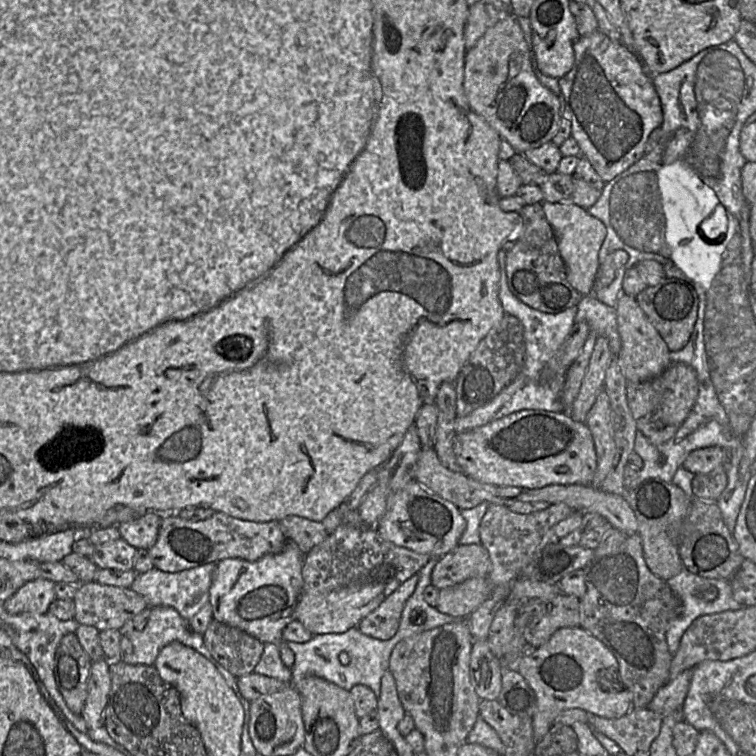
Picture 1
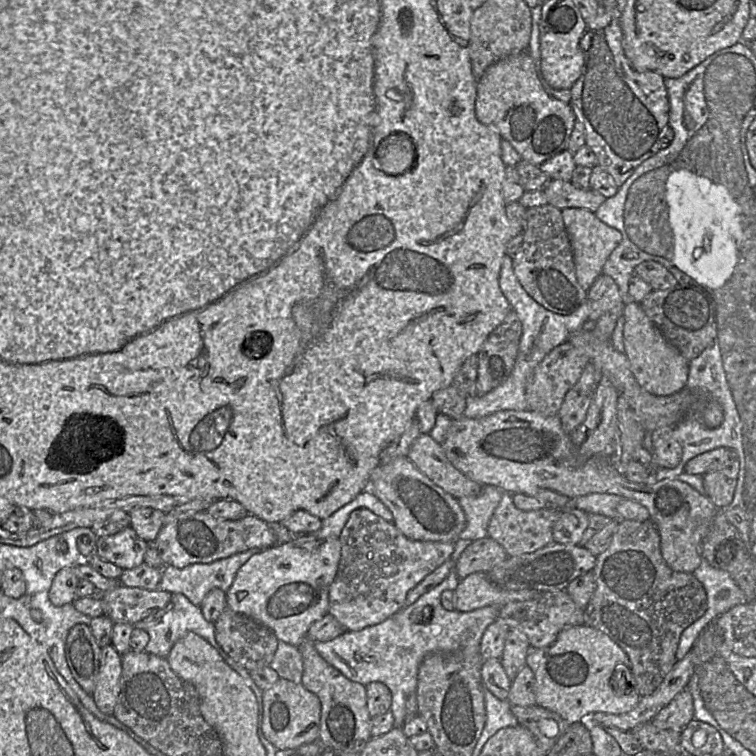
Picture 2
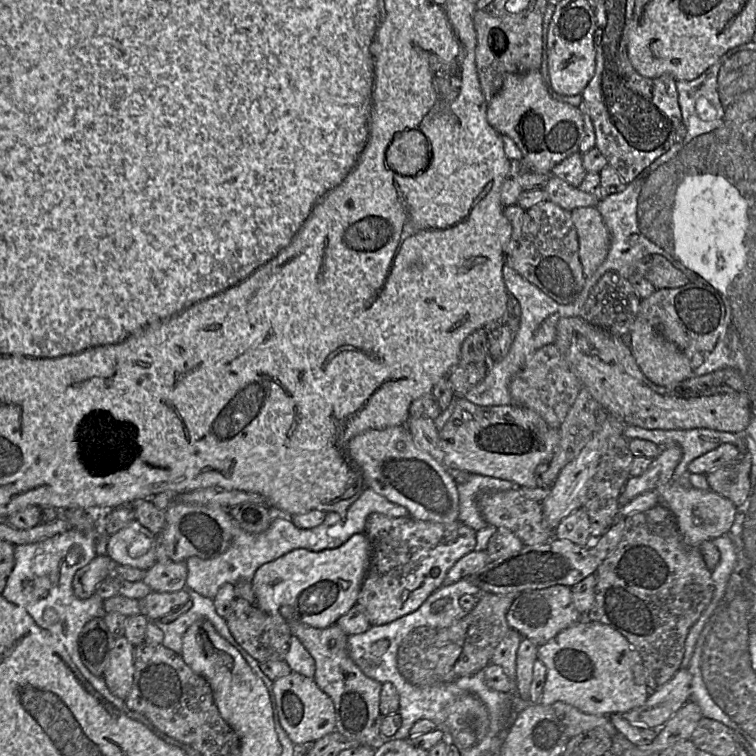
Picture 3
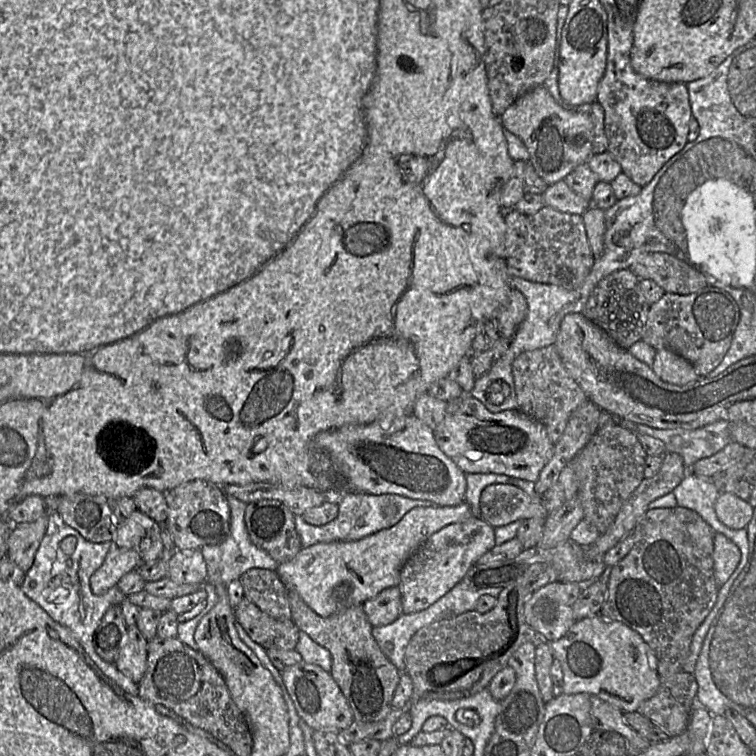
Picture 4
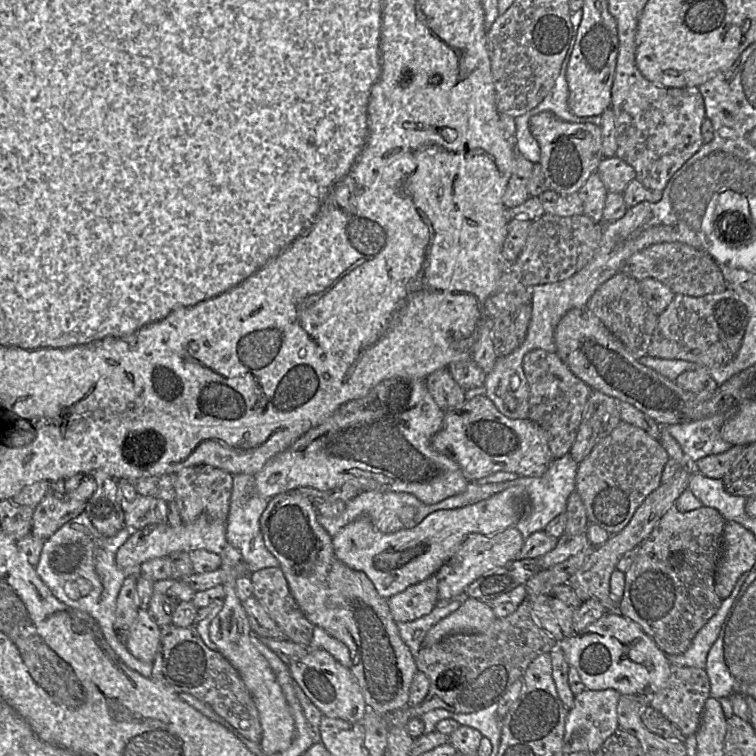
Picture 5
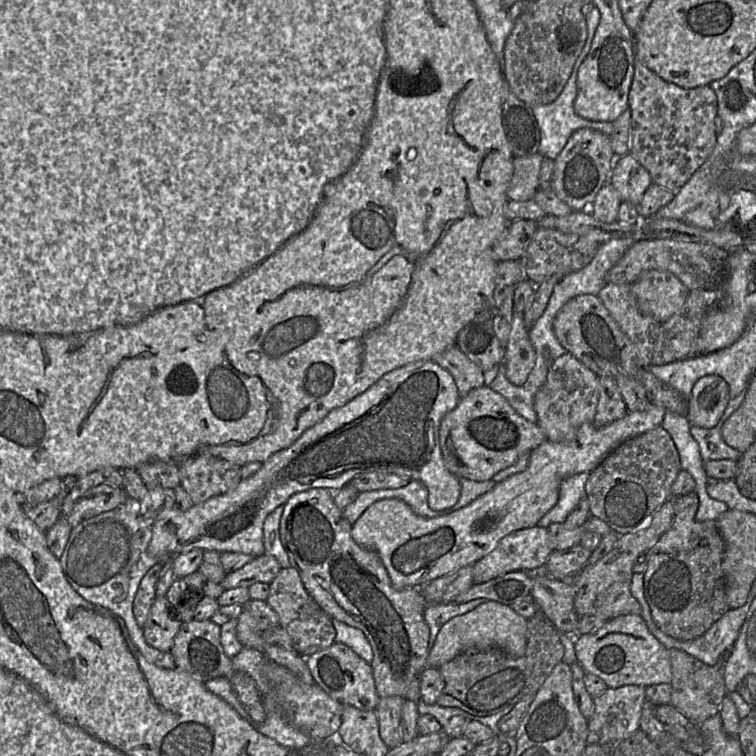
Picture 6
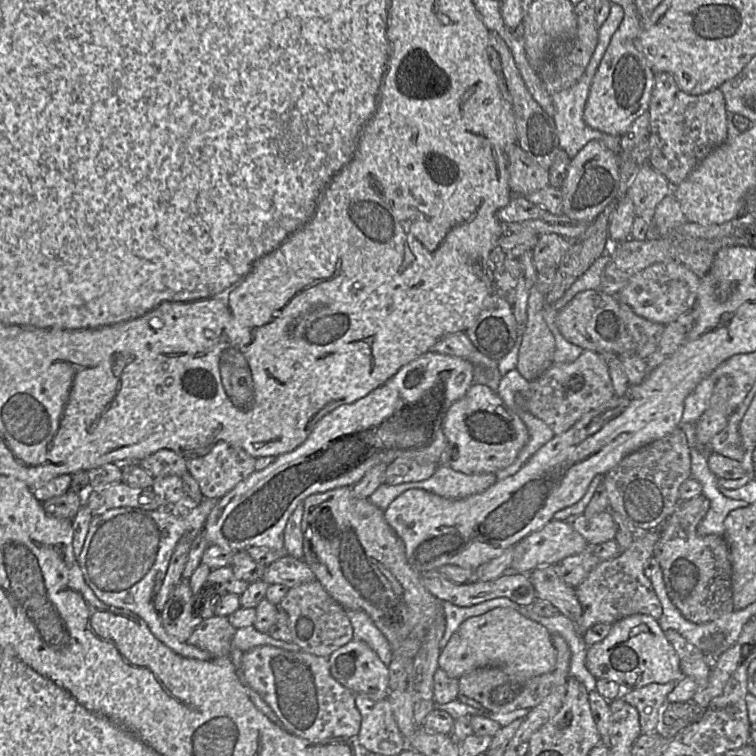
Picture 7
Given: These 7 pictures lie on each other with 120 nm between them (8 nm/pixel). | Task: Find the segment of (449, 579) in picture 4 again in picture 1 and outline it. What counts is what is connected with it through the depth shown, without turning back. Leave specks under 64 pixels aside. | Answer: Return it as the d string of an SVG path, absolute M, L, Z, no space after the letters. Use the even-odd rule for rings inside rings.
M341 524L305 555L302 568L304 585L295 609L295 620L313 635L341 633L357 627L363 618L375 610L404 581L418 574L431 559L427 554L417 553L384 539L375 527Z

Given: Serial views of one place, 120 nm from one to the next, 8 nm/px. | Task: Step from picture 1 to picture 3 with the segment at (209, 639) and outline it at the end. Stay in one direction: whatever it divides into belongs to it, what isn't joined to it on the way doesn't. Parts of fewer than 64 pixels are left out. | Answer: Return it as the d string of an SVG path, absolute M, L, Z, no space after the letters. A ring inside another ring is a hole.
M237 597L234 599L225 620L235 642L259 663L284 660L292 635L288 622Z

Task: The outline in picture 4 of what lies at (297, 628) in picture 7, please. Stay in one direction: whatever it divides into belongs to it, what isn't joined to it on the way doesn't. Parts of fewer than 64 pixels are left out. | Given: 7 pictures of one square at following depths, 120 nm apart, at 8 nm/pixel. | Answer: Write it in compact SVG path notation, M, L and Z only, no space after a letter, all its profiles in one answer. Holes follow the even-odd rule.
M253 568L240 578L244 597L263 612L281 621L291 621L289 592L276 571Z

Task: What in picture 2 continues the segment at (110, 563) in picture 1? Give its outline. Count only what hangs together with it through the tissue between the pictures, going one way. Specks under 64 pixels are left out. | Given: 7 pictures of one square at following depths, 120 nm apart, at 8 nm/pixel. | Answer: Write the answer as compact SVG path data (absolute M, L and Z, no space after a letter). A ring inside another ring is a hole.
M130 526L116 535L101 537L96 542L96 553L100 559L122 569L133 569L144 564L147 542L140 539Z

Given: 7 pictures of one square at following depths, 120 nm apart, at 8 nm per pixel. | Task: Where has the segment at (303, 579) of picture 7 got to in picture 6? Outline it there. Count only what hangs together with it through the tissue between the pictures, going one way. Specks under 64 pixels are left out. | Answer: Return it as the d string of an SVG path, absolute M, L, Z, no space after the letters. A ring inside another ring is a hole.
M269 555L255 557L242 568L228 572L221 582L225 589L247 587L262 582L270 584L282 569L279 561Z

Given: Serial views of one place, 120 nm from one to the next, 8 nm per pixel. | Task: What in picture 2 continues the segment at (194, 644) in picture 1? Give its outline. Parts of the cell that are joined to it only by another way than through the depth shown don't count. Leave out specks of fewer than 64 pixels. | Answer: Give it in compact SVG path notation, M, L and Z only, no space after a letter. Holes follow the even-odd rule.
M180 593L172 594L172 599L165 609L146 617L142 621L134 624L134 626L137 629L146 631L150 636L144 651L162 658L166 658L173 645L189 632L194 632L201 636L213 647L220 650L215 639L214 623L204 618L200 606L192 604L186 596Z

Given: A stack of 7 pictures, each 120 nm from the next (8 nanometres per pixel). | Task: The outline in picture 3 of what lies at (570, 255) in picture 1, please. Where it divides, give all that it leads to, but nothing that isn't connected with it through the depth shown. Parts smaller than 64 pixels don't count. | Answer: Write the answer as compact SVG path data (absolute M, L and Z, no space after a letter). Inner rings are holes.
M581 207L571 211L579 240L579 259L586 277L591 276L605 261L610 234L597 207Z

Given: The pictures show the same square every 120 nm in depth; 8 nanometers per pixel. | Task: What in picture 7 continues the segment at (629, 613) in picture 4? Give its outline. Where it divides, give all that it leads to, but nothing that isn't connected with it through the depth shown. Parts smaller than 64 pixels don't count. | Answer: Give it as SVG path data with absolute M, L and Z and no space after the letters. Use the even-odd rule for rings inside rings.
M703 495L679 501L669 519L659 528L660 538L654 548L662 572L663 581L671 603L689 621L703 624L717 620L734 610L732 594L732 564L725 536L700 535L698 524L705 517L710 501Z

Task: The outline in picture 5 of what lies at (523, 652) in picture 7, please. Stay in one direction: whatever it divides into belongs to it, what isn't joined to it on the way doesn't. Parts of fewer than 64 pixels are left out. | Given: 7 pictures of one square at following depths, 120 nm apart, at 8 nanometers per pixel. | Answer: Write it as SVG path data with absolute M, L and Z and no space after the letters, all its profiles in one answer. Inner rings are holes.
M475 598L467 600L452 614L440 620L427 633L424 645L433 645L455 633L479 633L485 631L495 616L492 605Z

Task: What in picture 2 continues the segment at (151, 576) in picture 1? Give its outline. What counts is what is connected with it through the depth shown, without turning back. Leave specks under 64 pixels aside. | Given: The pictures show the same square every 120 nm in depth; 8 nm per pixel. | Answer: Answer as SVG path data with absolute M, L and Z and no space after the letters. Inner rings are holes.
M249 549L212 563L197 563L185 568L165 566L158 590L183 594L196 605L204 601L215 588L227 592L238 570L260 549Z

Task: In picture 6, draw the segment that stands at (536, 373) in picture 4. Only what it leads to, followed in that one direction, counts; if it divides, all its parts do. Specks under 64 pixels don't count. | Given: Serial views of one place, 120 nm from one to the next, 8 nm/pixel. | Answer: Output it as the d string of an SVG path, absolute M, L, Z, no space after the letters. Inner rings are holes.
M570 353L550 364L546 380L533 400L537 424L547 440L557 443L571 440L583 423L593 421L599 400L599 382L599 377Z

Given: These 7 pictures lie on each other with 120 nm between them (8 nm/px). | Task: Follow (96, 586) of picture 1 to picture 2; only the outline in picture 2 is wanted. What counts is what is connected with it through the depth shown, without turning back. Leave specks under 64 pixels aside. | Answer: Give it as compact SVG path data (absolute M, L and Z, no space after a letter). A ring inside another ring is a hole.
M117 587L98 595L102 601L103 616L115 624L136 624L146 617L165 609L172 599L172 594L161 590Z

